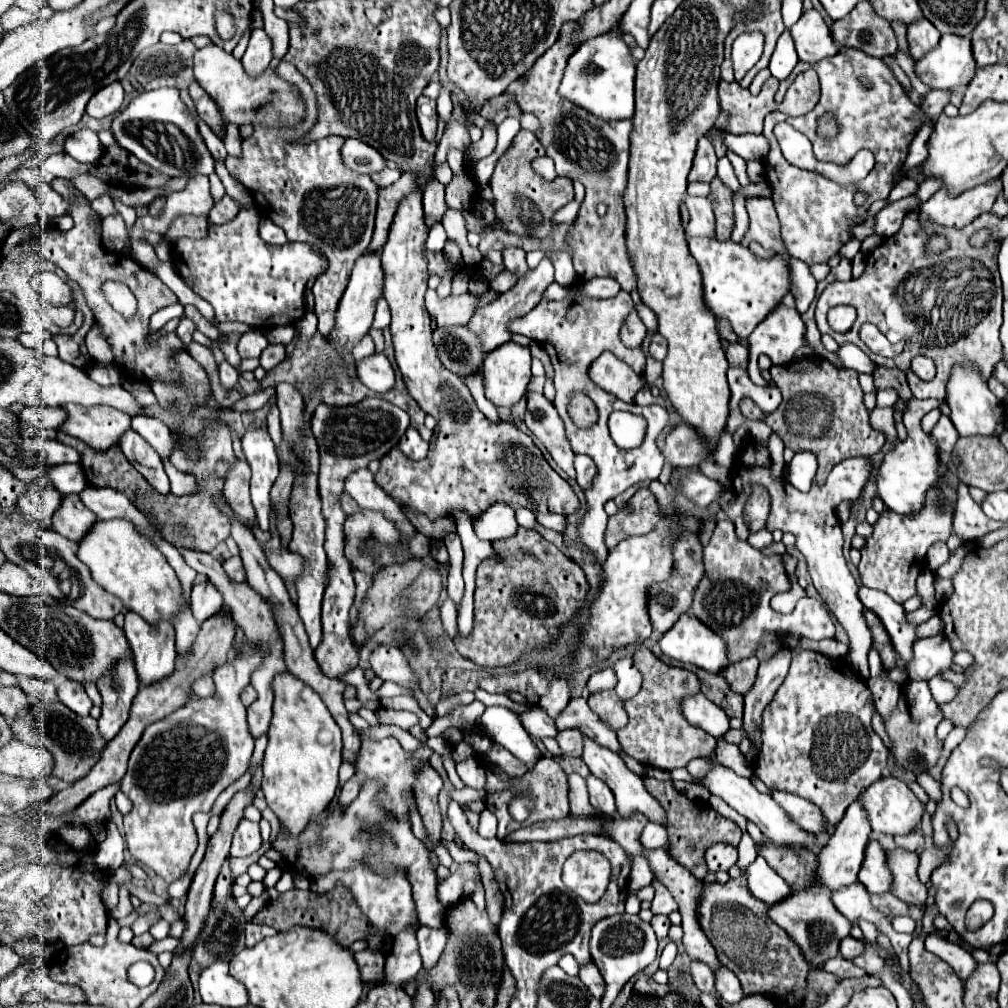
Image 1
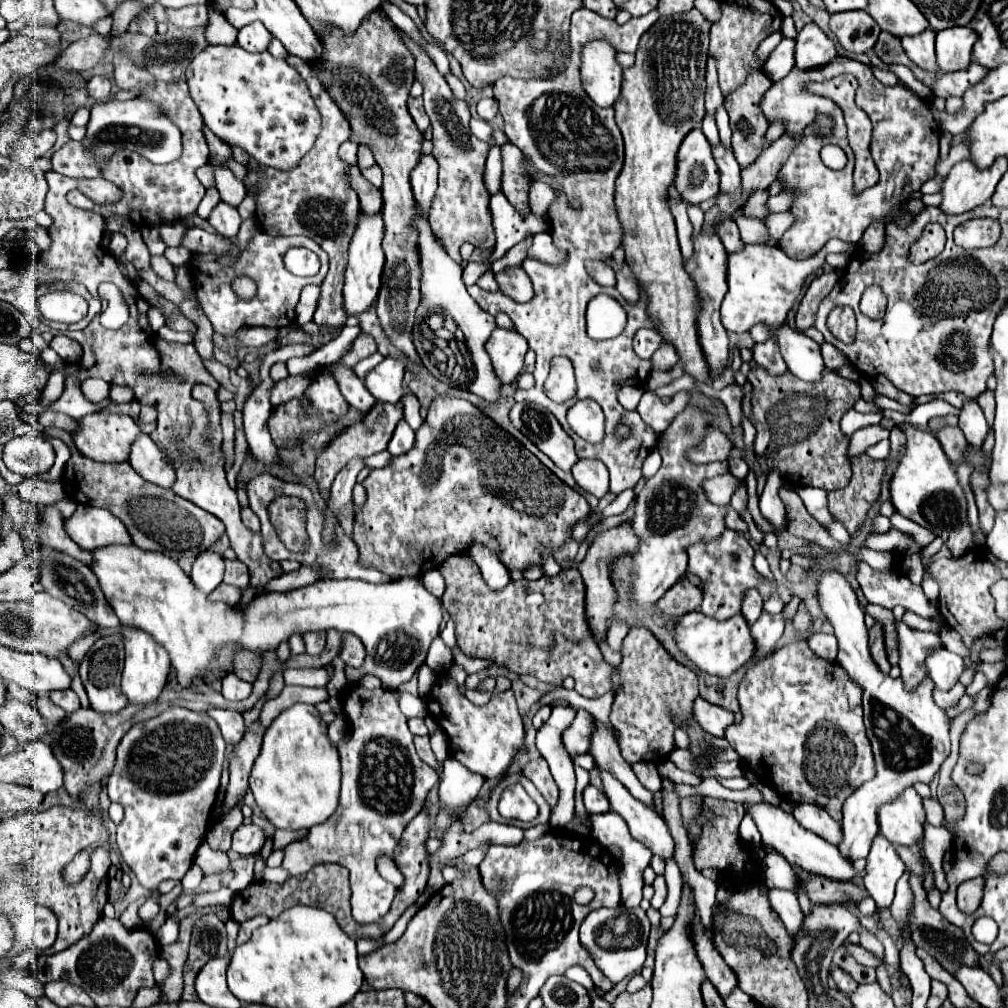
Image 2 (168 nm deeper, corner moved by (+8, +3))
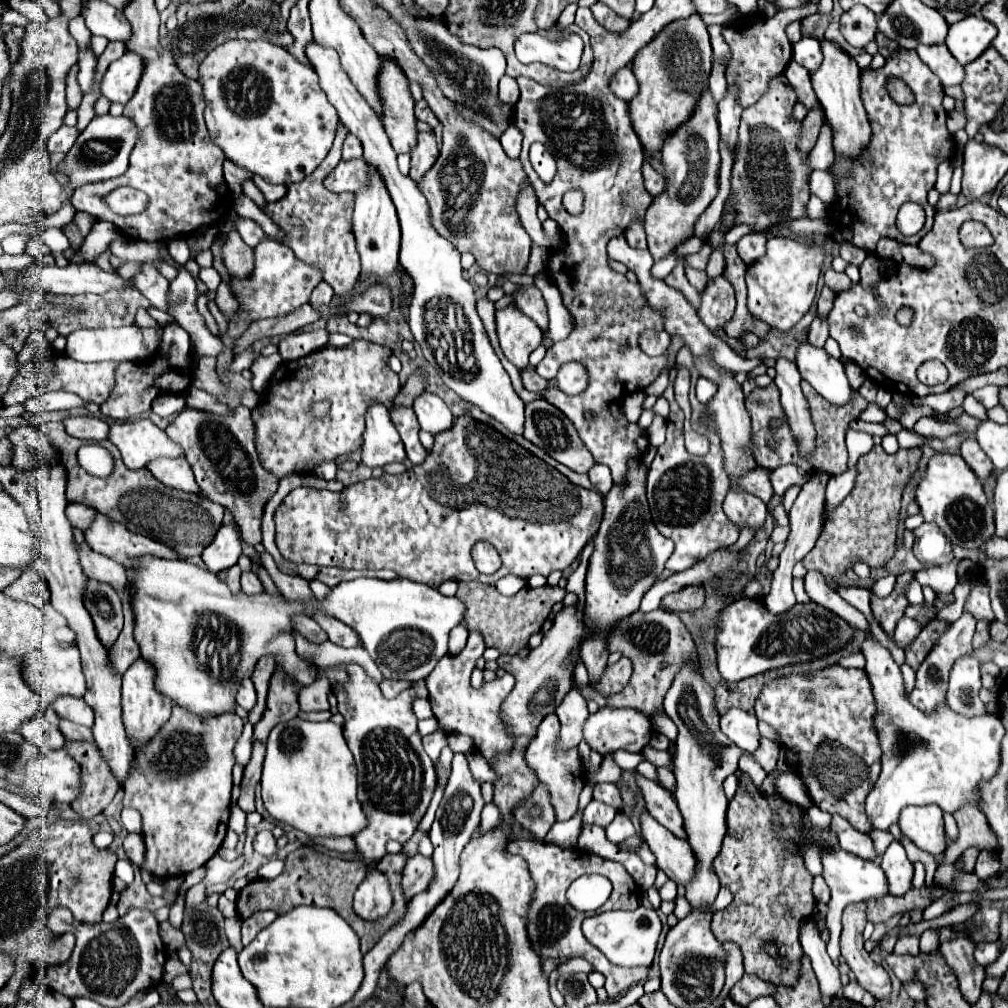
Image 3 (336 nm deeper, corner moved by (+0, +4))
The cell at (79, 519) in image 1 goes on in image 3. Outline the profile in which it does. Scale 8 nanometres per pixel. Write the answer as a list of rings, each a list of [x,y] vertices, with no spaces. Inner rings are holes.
[[[96,513],[92,525],[84,531],[84,539],[94,551],[104,553],[106,557],[122,563],[126,569],[134,567],[140,555],[156,555],[164,559],[176,557],[170,547],[144,535],[132,533],[124,523],[116,523],[102,513]]]

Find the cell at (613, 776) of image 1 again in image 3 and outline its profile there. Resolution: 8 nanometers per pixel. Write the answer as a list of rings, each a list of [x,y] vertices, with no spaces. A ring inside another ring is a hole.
[[[648,811],[640,813],[642,839],[648,843],[650,851],[656,857],[656,865],[676,883],[684,885],[694,875],[694,853],[686,839],[678,839],[670,835],[666,827],[662,827]]]

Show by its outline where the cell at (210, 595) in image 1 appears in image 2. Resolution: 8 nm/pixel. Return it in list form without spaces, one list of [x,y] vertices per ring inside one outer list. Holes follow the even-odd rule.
[[[208,548],[206,552],[200,552],[196,556],[190,578],[204,594],[210,594],[222,582],[222,574],[224,574],[224,556],[214,548]]]

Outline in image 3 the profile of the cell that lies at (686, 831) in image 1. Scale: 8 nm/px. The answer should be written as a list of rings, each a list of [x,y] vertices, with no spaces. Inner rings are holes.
[[[774,795],[774,799],[758,797],[758,801],[752,797],[748,807],[738,807],[740,805],[736,801],[730,803],[728,835],[722,843],[718,859],[714,859],[714,871],[720,879],[720,885],[732,891],[734,901],[724,911],[714,913],[712,933],[718,941],[730,939],[740,945],[746,973],[754,973],[774,985],[792,985],[796,981],[802,957],[798,943],[798,919],[802,919],[802,915],[812,915],[816,903],[812,895],[812,875],[806,871],[802,855],[792,855],[790,847],[798,845],[798,835],[800,839],[814,837],[820,849],[838,843],[830,833],[824,841],[820,839],[820,833],[814,831],[808,823],[804,827],[802,811],[794,805],[784,803],[778,795]],[[772,821],[784,825],[784,845],[774,837]],[[764,943],[776,943],[780,955],[788,961],[788,967],[780,967],[774,957],[764,953]]]

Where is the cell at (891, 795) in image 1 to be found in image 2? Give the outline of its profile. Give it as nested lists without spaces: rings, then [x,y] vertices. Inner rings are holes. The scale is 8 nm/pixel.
[[[908,788],[898,800],[878,812],[880,834],[892,844],[914,846],[924,838],[924,806],[914,788]]]

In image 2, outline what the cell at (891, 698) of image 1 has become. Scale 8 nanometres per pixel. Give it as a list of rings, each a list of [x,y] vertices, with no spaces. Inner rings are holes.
[[[874,624],[870,630],[870,652],[874,662],[880,666],[884,674],[890,672],[890,662],[886,660],[886,646],[884,646],[884,636],[882,636],[882,624]]]

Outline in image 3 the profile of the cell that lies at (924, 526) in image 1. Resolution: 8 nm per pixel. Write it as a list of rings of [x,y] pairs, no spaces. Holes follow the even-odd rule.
[[[916,579],[906,585],[906,599],[908,599],[910,603],[924,603],[922,587],[920,587],[920,583],[918,583]]]

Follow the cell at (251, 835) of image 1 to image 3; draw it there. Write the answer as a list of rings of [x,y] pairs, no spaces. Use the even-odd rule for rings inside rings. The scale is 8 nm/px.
[[[260,831],[256,837],[254,837],[254,849],[260,853],[260,855],[274,855],[276,853],[276,839],[270,831]]]

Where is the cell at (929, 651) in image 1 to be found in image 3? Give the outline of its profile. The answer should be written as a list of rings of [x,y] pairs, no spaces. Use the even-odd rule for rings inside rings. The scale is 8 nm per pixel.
[[[966,655],[958,659],[950,671],[948,683],[948,705],[964,715],[982,715],[984,703],[978,699],[980,689],[980,669],[978,659],[974,655]]]

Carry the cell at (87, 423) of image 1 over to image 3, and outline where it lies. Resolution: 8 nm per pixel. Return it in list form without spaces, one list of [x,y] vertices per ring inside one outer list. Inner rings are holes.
[[[150,419],[116,421],[110,425],[108,439],[118,447],[128,469],[142,469],[156,457],[180,457],[182,449],[168,439]]]

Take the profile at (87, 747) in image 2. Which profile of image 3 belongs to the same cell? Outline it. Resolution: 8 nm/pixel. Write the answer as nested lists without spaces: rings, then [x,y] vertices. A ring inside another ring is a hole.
[[[68,741],[66,751],[80,765],[80,795],[72,801],[72,809],[82,817],[90,819],[106,809],[116,791],[120,789],[118,779],[110,771],[96,743]]]

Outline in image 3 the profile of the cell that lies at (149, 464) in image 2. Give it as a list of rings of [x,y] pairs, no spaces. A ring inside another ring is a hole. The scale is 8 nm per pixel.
[[[158,457],[146,465],[150,473],[166,487],[182,489],[188,493],[196,493],[198,485],[194,481],[194,473],[184,457]]]

